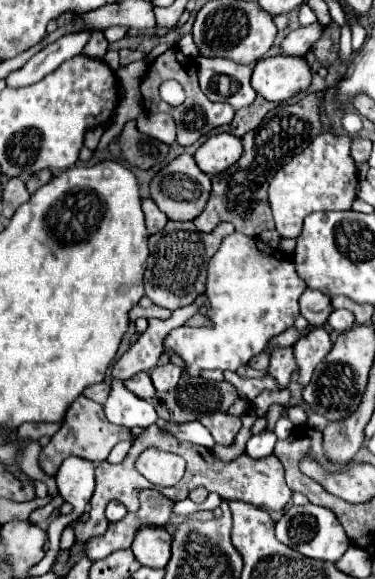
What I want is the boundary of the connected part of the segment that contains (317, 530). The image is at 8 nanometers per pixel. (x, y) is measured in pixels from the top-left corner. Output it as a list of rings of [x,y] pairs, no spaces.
[[[316,504],[288,506],[282,518],[276,522],[276,538],[304,556],[310,556],[316,560],[328,560],[328,562],[336,562],[338,558],[342,558],[342,554],[350,546],[350,540],[342,524],[338,522],[338,518],[328,508],[316,506]]]

